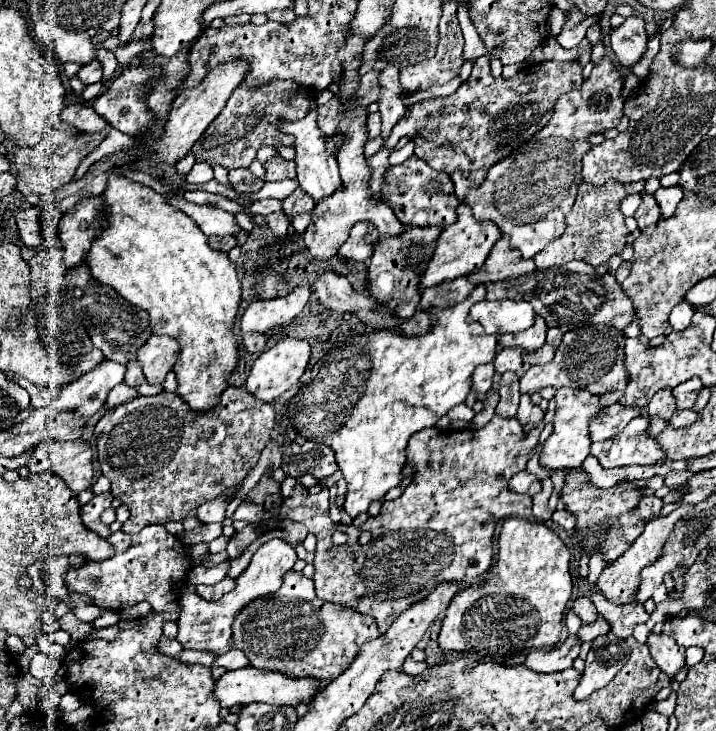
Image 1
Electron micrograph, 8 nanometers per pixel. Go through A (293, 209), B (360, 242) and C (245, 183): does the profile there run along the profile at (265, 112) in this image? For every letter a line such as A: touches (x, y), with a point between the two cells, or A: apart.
A: apart
B: apart
C: touches (238, 167)

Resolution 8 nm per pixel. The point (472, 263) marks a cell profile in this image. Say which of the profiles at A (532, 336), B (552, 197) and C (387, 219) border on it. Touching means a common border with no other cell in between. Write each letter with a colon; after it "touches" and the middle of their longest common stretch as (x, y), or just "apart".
A: apart
B: touches (482, 220)
C: apart

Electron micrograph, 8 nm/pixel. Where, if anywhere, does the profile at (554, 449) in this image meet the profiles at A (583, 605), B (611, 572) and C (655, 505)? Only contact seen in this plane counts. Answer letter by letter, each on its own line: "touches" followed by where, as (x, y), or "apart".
A: apart
B: apart
C: apart

